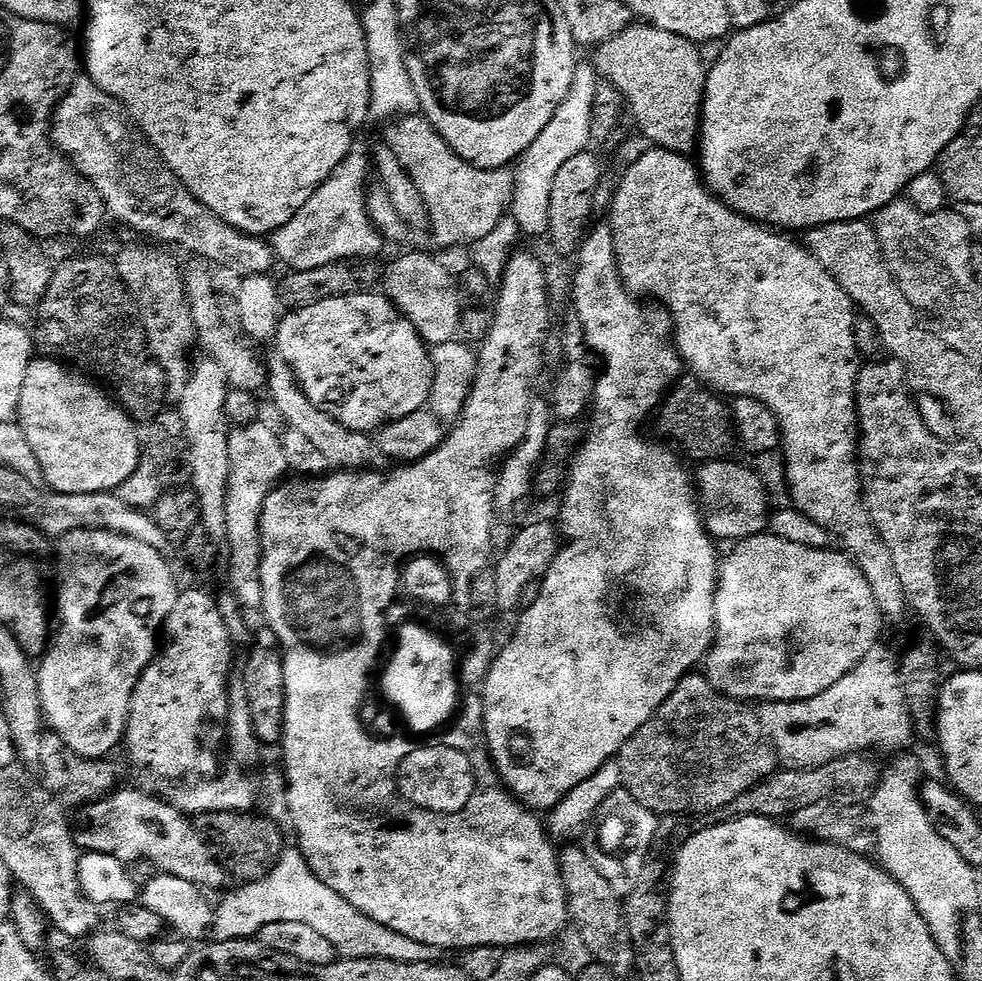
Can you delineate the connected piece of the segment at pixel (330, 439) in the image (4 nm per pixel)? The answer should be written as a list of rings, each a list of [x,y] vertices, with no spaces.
[[[285,364],[277,365],[269,371],[266,386],[268,391],[270,390],[279,414],[286,418],[288,426],[293,431],[305,435],[325,455],[329,465],[353,471],[378,470],[385,465],[383,463],[386,462],[386,457],[378,450],[375,441],[367,433],[352,431],[348,427],[342,426],[336,419],[330,418],[320,407],[314,406],[301,388],[292,369]]]

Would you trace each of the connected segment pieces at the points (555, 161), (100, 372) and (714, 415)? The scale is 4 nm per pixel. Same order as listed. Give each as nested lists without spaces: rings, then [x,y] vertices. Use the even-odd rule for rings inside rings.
[[[577,61],[574,82],[570,92],[561,102],[554,118],[547,123],[538,138],[521,156],[513,175],[511,219],[519,225],[523,235],[545,237],[549,228],[549,208],[551,187],[554,186],[555,175],[562,170],[563,163],[574,158],[575,154],[589,149],[592,139],[592,120],[594,98],[600,85],[600,78],[595,67],[588,61]]]
[[[76,256],[73,260],[62,261],[60,265],[57,263],[52,269],[49,289],[46,290],[39,307],[35,309],[34,315],[34,348],[41,357],[67,362],[93,381],[99,382],[133,421],[150,422],[158,413],[165,411],[164,367],[152,355],[152,349],[148,346],[148,335],[140,322],[140,313],[118,274],[115,259],[108,257],[107,260],[104,256]]]
[[[688,374],[675,385],[667,400],[668,413],[664,416],[664,428],[673,440],[671,443],[681,453],[689,452],[697,462],[723,460],[733,455],[732,443],[735,445],[738,437],[734,431],[729,405],[717,393],[701,384],[695,376]]]

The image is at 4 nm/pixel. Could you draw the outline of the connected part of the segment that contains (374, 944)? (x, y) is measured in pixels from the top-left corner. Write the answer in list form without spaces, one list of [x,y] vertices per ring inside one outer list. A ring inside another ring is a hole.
[[[296,846],[285,847],[284,853],[280,855],[280,861],[276,863],[274,870],[270,870],[270,874],[266,878],[245,883],[237,892],[230,893],[220,905],[218,903],[215,905],[211,935],[216,940],[256,938],[259,937],[262,926],[270,926],[270,922],[303,922],[306,926],[318,930],[318,934],[322,934],[322,938],[327,938],[330,941],[330,946],[334,946],[341,957],[349,960],[393,960],[394,962],[431,964],[439,961],[442,956],[439,948],[414,942],[410,938],[374,922],[366,914],[362,914],[357,908],[350,906],[350,902],[346,902],[346,898],[342,898],[337,892],[330,890],[330,886],[326,886],[326,882],[322,882],[312,873],[306,858]]]

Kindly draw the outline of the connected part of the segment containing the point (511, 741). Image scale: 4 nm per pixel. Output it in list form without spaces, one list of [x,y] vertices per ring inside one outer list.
[[[607,223],[600,224],[598,226],[593,225],[585,235],[583,243],[580,244],[580,249],[576,255],[577,267],[576,267],[576,276],[574,278],[574,286],[573,286],[573,295],[572,295],[572,306],[573,309],[576,308],[576,312],[574,312],[576,319],[582,322],[583,330],[584,330],[584,340],[587,342],[587,346],[589,351],[599,356],[604,360],[604,376],[599,375],[596,379],[596,384],[593,388],[592,394],[592,411],[594,410],[594,414],[592,416],[592,422],[590,424],[590,428],[588,430],[588,437],[583,440],[579,445],[578,451],[571,457],[569,466],[570,470],[566,472],[566,487],[563,489],[564,492],[564,505],[560,508],[560,524],[558,523],[558,532],[562,537],[563,544],[562,547],[557,551],[556,556],[553,558],[552,564],[549,566],[547,572],[542,577],[542,583],[540,584],[540,593],[538,594],[538,602],[534,602],[533,604],[527,605],[523,610],[524,617],[520,620],[520,625],[517,623],[515,625],[514,631],[512,633],[512,641],[503,648],[498,654],[498,658],[494,662],[494,666],[488,672],[487,678],[484,679],[484,683],[482,685],[482,691],[484,691],[484,708],[482,707],[482,736],[486,741],[486,747],[491,755],[492,763],[497,772],[500,773],[500,779],[504,781],[509,792],[512,793],[513,796],[516,797],[517,800],[520,801],[521,804],[524,805],[525,808],[529,810],[535,810],[537,813],[544,814],[547,813],[554,806],[558,806],[558,802],[562,802],[562,798],[566,798],[566,794],[570,794],[570,790],[574,790],[576,786],[586,778],[590,778],[592,775],[599,770],[601,766],[606,763],[607,760],[613,759],[619,753],[620,747],[625,744],[626,741],[635,733],[637,730],[649,720],[649,718],[661,708],[662,705],[666,702],[666,698],[670,698],[670,694],[673,690],[678,686],[678,682],[681,680],[683,676],[689,675],[693,671],[692,668],[701,663],[707,657],[714,641],[716,638],[716,615],[714,614],[714,602],[716,601],[716,581],[718,579],[718,560],[716,564],[716,548],[717,545],[714,543],[713,537],[709,536],[707,528],[704,526],[704,517],[702,515],[701,505],[698,503],[697,493],[694,491],[693,481],[690,479],[688,481],[688,476],[684,473],[684,468],[680,465],[681,457],[677,455],[675,451],[671,447],[663,448],[662,445],[656,444],[652,440],[644,440],[643,436],[640,434],[640,430],[642,428],[642,424],[647,420],[648,416],[651,414],[652,410],[656,406],[656,400],[661,396],[661,398],[681,379],[681,376],[684,372],[684,363],[681,357],[679,356],[679,352],[676,349],[674,338],[674,329],[672,326],[672,316],[669,314],[668,310],[665,308],[661,308],[652,304],[650,306],[642,306],[643,304],[637,297],[634,297],[628,289],[624,285],[624,281],[620,276],[620,272],[616,266],[616,251],[614,250],[614,240],[613,240],[613,232],[611,225]]]

